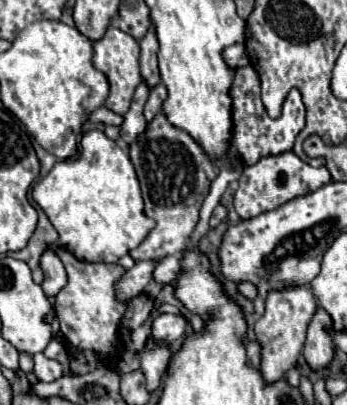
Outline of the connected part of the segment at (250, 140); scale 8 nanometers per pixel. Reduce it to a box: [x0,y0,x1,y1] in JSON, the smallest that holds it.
[229,65,305,165]

